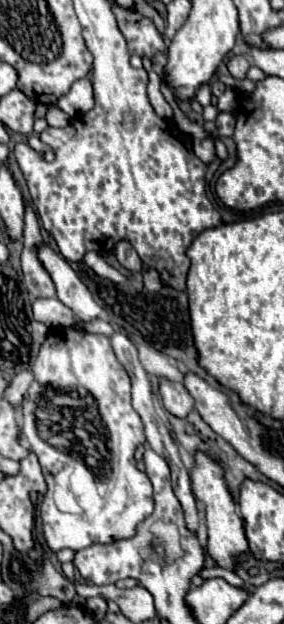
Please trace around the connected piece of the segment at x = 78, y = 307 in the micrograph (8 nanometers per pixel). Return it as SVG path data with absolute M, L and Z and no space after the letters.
M40 246L38 258L56 286L58 300L62 300L78 320L92 322L102 314L102 308L94 302L88 288L82 284L82 280L58 252L54 252L48 246Z

